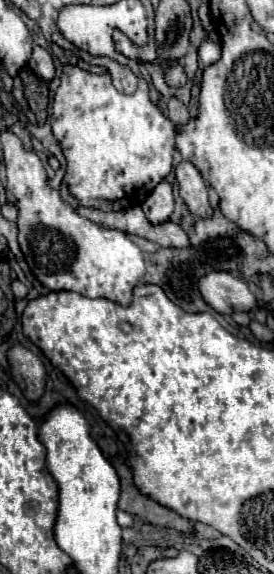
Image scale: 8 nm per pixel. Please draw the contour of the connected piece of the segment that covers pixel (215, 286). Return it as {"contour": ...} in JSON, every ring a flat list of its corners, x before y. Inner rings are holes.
{"contour":[[214,271,200,277,198,289,202,299,218,313,230,315,234,311,250,311,256,305,248,285,226,271]]}

